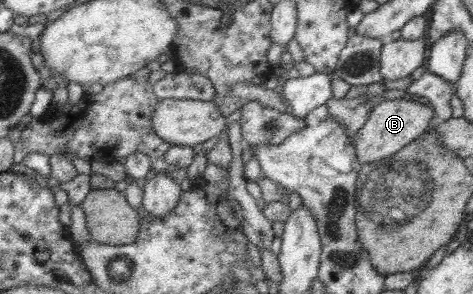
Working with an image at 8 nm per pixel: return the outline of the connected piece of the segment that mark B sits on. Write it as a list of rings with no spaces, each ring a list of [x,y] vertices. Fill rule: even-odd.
[[[408,96],[383,100],[370,110],[366,124],[363,124],[362,128],[358,130],[353,141],[355,156],[362,167],[380,163],[386,157],[393,156],[402,147],[422,136],[434,122],[436,122],[434,107],[424,100]]]

